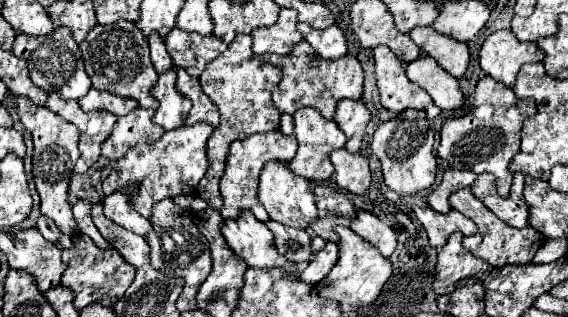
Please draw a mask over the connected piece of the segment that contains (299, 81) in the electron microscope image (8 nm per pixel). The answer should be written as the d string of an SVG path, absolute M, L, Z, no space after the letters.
M302 39L292 53L288 55L274 55L274 53L264 53L264 59L272 67L278 67L282 71L282 79L272 91L272 101L280 113L294 115L302 107L314 107L322 113L324 119L334 117L336 103L340 99L360 99L362 97L362 81L364 81L364 71L362 65L356 57L344 55L340 59L320 59L312 47Z

